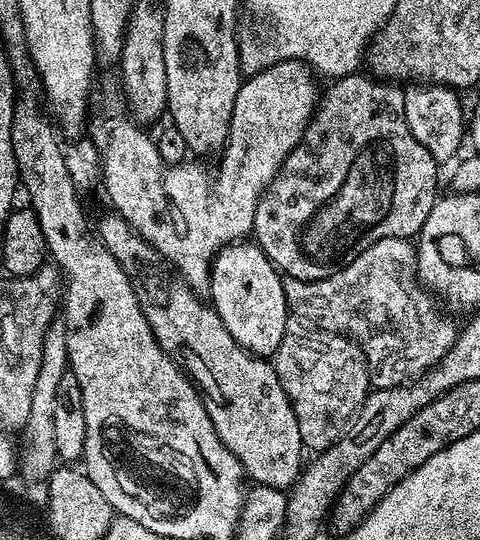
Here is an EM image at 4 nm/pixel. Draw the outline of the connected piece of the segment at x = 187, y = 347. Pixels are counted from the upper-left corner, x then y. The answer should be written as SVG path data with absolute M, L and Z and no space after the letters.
M108 211L108 214L101 219L98 239L106 247L106 251L110 251L114 259L118 259L122 271L126 271L134 287L134 295L138 295L142 315L146 315L146 323L150 323L150 331L154 339L158 339L162 351L166 351L166 355L188 374L192 384L200 390L200 396L204 398L206 415L210 415L210 423L214 423L218 439L222 439L222 443L226 443L226 447L234 451L238 463L242 463L245 474L255 484L285 491L291 490L302 472L306 450L302 443L302 435L298 435L298 419L294 419L294 411L286 399L286 391L282 391L282 383L276 374L275 364L271 360L247 353L236 342L234 335L226 331L215 309L205 302L203 305L200 302L203 300L193 293L192 288L181 281L171 268L163 264L155 265L151 261L157 256L154 247L150 247L150 243L146 243L139 235L133 233L130 223L126 223L126 219L122 219L119 213Z

